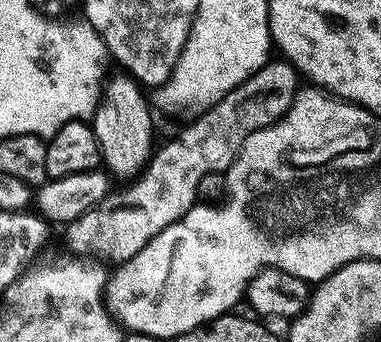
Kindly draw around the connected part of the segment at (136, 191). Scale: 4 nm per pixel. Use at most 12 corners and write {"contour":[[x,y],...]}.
{"contour":[[266,61],[68,222],[74,250],[126,261],[198,204],[247,135],[291,107]]}

